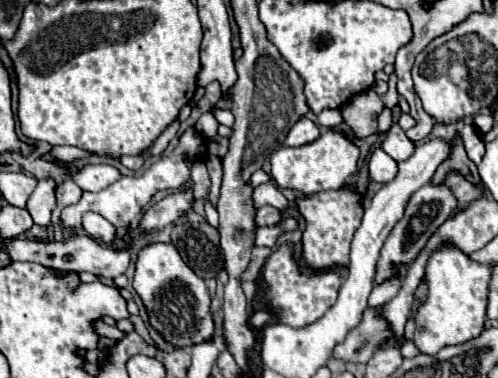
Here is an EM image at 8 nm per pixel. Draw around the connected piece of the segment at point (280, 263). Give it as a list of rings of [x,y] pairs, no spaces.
[[[283,245],[279,251],[273,251],[263,265],[263,279],[267,285],[267,303],[273,313],[279,315],[281,323],[287,323],[291,327],[305,327],[313,321],[317,321],[337,299],[341,277],[337,271],[309,271],[299,269],[297,261],[293,259],[293,247]]]

